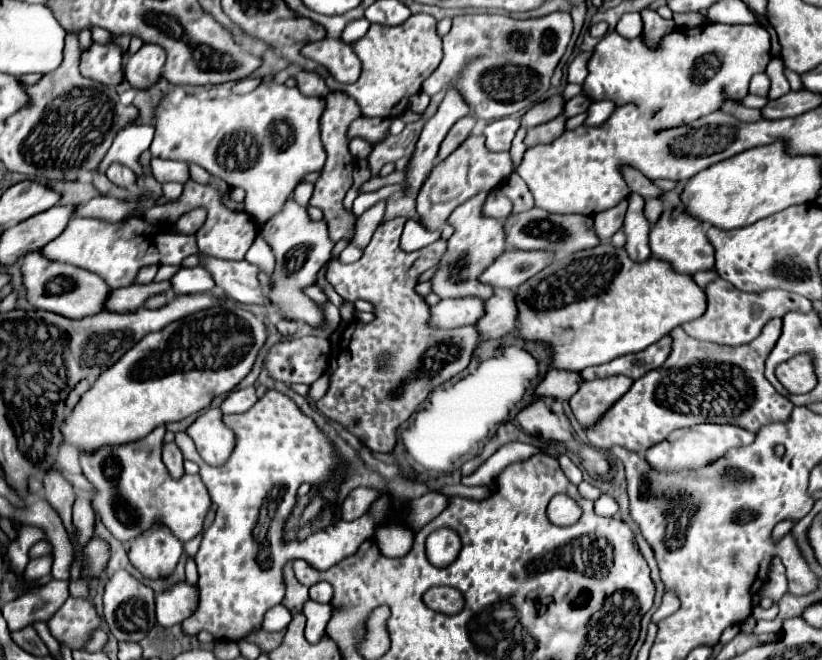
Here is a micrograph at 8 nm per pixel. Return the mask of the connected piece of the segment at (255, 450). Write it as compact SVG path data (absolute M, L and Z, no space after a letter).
M267 391L249 411L245 411L245 413L239 413L239 415L223 415L223 423L225 423L225 427L229 427L233 433L235 433L235 447L233 447L233 453L229 455L229 459L221 465L221 467L211 467L211 465L207 465L207 463L203 463L203 459L199 457L199 453L195 451L195 443L193 443L193 439L185 433L185 431L179 431L177 433L177 437L175 437L175 443L179 445L179 449L183 451L183 455L185 455L185 459L189 459L189 461L195 461L197 465L199 465L199 475L201 475L201 479L203 479L203 483L207 485L207 489L209 489L209 495L211 495L211 501L217 505L217 513L215 513L215 521L213 521L213 525L203 533L203 541L201 541L201 547L199 547L199 551L197 551L197 555L195 555L195 561L197 561L197 569L199 569L199 581L197 581L197 585L199 585L199 589L201 589L201 603L199 603L199 609L197 609L197 613L195 615L191 615L187 621L183 621L181 623L181 629L183 629L183 633L185 635L197 635L199 631L209 631L213 637L215 637L215 641L243 641L243 639L247 639L249 635L253 635L253 633L257 633L257 631L261 631L261 623L263 623L263 615L267 613L267 609L271 609L273 605L277 605L277 603L281 603L283 601L283 597L285 597L285 583L283 583L283 567L287 565L287 561L302 559L308 562L310 565L313 565L315 569L329 569L329 567L333 567L333 565L337 565L341 559L345 559L345 557L351 557L353 553L355 553L355 549L357 547L361 547L361 543L363 541L367 541L367 539L371 539L375 533L375 527L373 527L373 517L369 515L369 513L364 514L359 519L355 519L355 521L351 522L337 522L335 525L331 525L331 527L327 527L325 531L319 531L319 533L315 533L315 535L311 535L309 539L305 539L305 541L301 541L301 543L297 543L297 541L285 541L283 539L283 527L285 527L285 521L289 519L289 515L291 515L291 511L293 511L293 507L295 507L295 503L297 503L297 489L299 489L299 485L301 483L309 483L311 486L317 486L321 489L321 493L323 493L323 497L325 497L326 501L329 504L333 504L335 499L337 499L338 491L337 485L339 485L339 475L335 473L335 469L337 469L337 457L335 457L335 451L333 451L333 445L331 445L331 441L317 429L317 425L307 417L307 415L303 415L299 409L297 409L297 405L287 397L287 395L283 395L283 393L279 393L279 391Z

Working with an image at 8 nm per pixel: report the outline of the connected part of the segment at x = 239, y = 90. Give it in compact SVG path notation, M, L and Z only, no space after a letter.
M246 78L237 82L237 84L232 88L234 94L245 94L251 92L257 86L259 86L263 81L263 78Z

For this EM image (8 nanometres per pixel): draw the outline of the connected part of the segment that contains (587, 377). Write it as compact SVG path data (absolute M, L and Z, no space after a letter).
M663 337L659 343L653 343L651 347L647 347L647 351L639 351L635 355L623 355L619 359L613 359L611 363L603 363L597 367L587 367L583 369L583 373L579 373L579 377L583 381L591 381L591 379L625 375L635 381L645 373L661 367L663 361L669 357L669 351L671 351L671 339Z

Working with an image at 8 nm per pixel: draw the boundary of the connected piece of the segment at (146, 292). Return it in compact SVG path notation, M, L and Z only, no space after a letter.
M169 281L163 283L149 283L149 285L131 285L131 287L123 287L123 289L113 289L111 295L107 297L105 303L105 311L119 311L119 313L127 313L127 311L135 311L139 309L147 297L169 291L171 285Z

